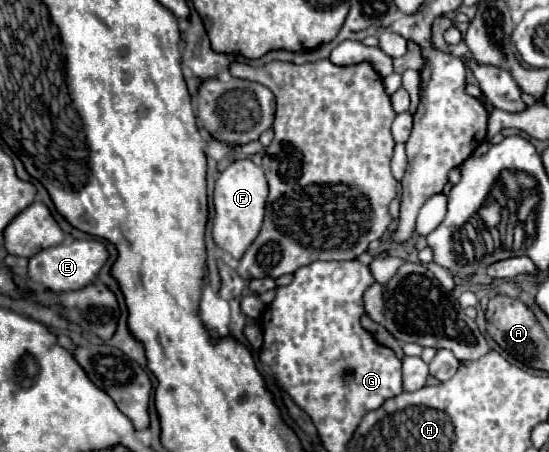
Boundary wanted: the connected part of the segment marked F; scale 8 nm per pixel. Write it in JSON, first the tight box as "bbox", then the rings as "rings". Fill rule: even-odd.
{"bbox":[213,160,267,260],"rings":[[[237,160],[227,170],[223,170],[215,182],[215,192],[213,192],[213,204],[215,204],[213,240],[215,244],[239,260],[261,230],[265,200],[267,200],[265,174],[251,160]]]}

